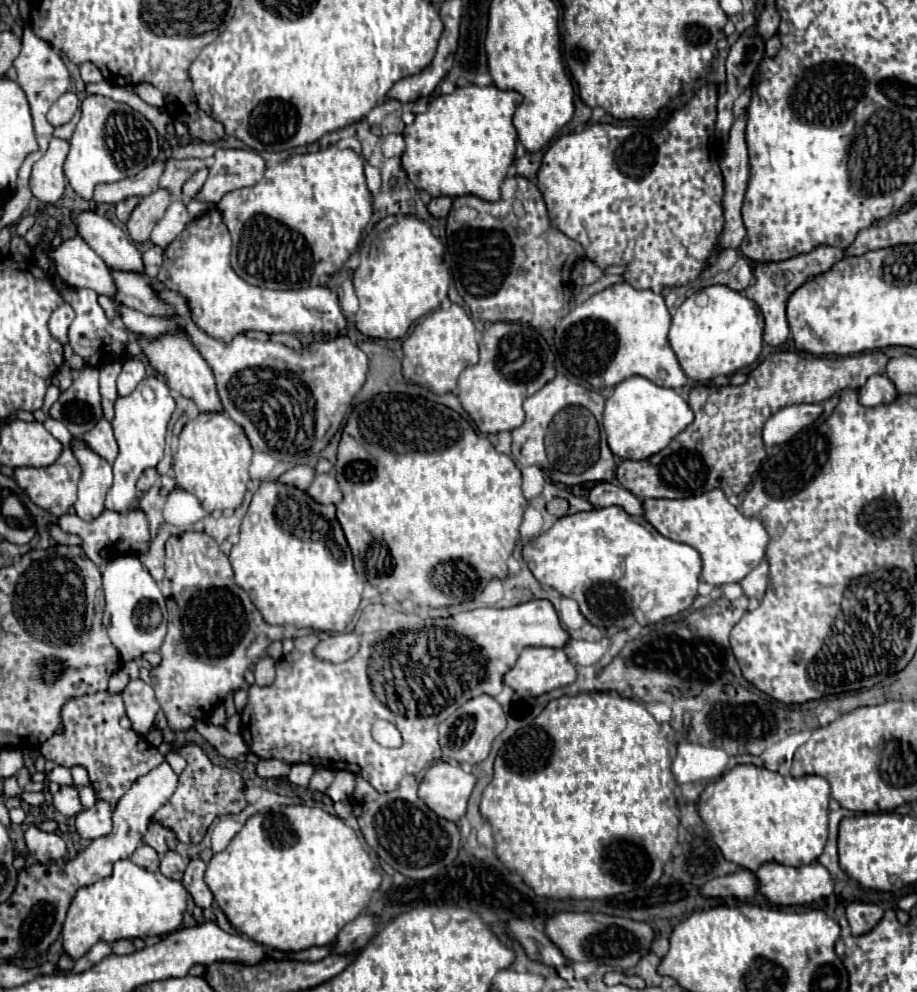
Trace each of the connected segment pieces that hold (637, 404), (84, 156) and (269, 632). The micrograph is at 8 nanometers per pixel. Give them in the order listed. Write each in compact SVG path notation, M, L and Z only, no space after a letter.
M630 377L616 385L614 393L606 399L604 407L604 431L614 455L622 459L646 459L662 451L678 433L682 433L694 421L694 413L688 403L674 389L654 385L646 377Z
M86 95L80 111L82 117L70 139L70 153L64 163L64 175L72 189L90 201L98 183L114 183L132 177L146 165L154 163L160 153L160 145L152 123L126 103L116 103L102 95Z
M186 531L172 535L166 541L166 575L160 589L166 595L168 633L160 649L162 663L150 669L150 685L156 691L168 727L174 731L186 731L188 727L196 727L198 721L206 721L210 709L222 703L230 691L240 689L244 683L244 671L258 659L266 657L266 647L276 639L284 639L284 635L282 627L272 627L262 619L248 593L234 583L228 557L220 551L216 541L202 531Z

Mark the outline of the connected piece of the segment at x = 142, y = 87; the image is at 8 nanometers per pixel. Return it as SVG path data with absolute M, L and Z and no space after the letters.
M140 83L138 85L138 97L144 99L148 105L154 107L164 107L164 95L150 83Z

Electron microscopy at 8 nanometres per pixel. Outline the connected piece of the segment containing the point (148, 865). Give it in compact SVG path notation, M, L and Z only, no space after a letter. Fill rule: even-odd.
M142 843L142 845L132 853L130 859L132 859L136 865L140 865L140 867L144 867L144 869L148 869L148 871L158 871L158 865L160 865L158 853L156 853L150 845L146 845L146 843Z

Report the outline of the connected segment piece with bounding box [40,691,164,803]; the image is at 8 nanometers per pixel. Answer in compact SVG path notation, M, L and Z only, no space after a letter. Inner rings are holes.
M100 691L94 695L72 699L62 709L64 733L54 733L54 737L42 743L40 753L62 767L72 765L86 767L96 797L106 799L110 803L118 803L118 799L130 789L130 785L140 775L146 775L150 769L154 769L158 763L164 761L164 757L158 753L156 747L152 747L132 729L124 729L120 725L124 713L126 709L120 693L110 695L108 691Z

